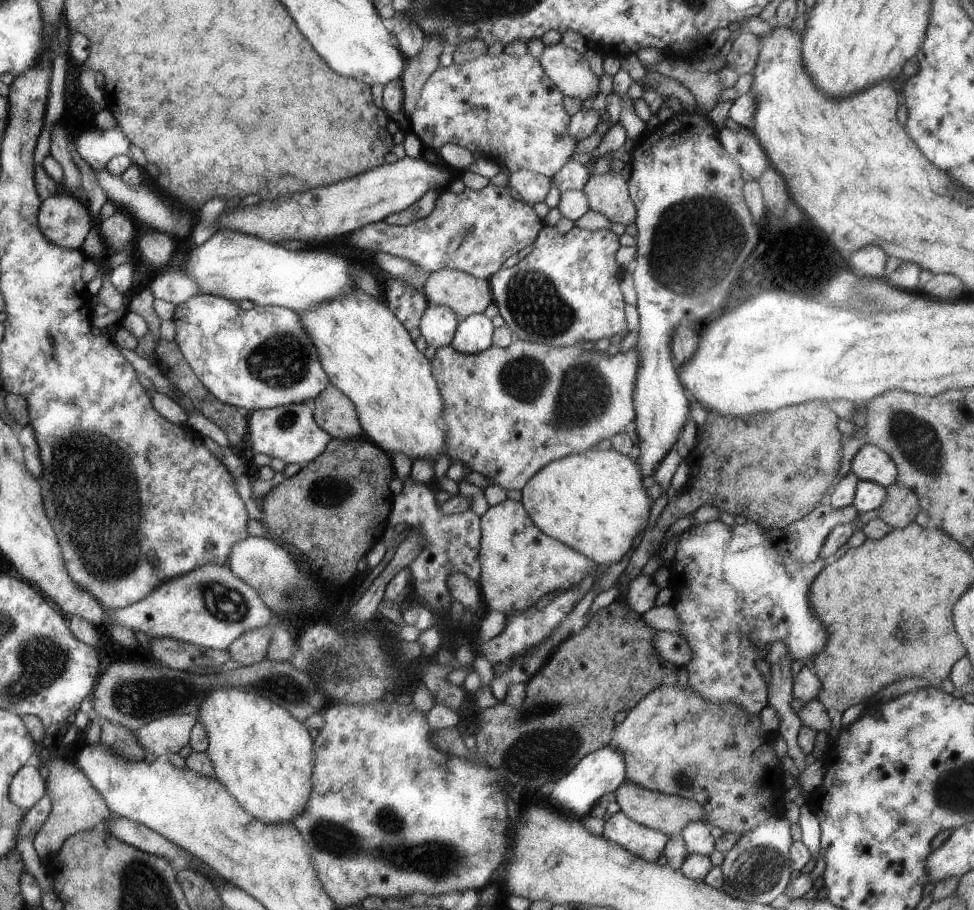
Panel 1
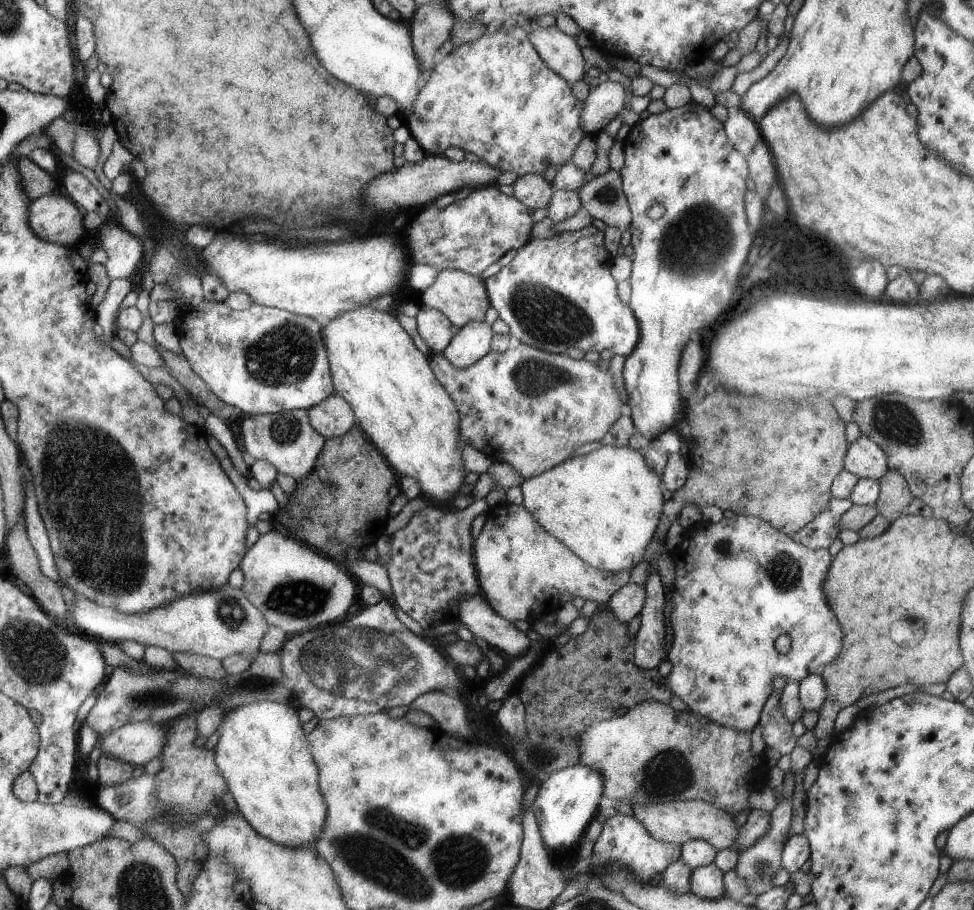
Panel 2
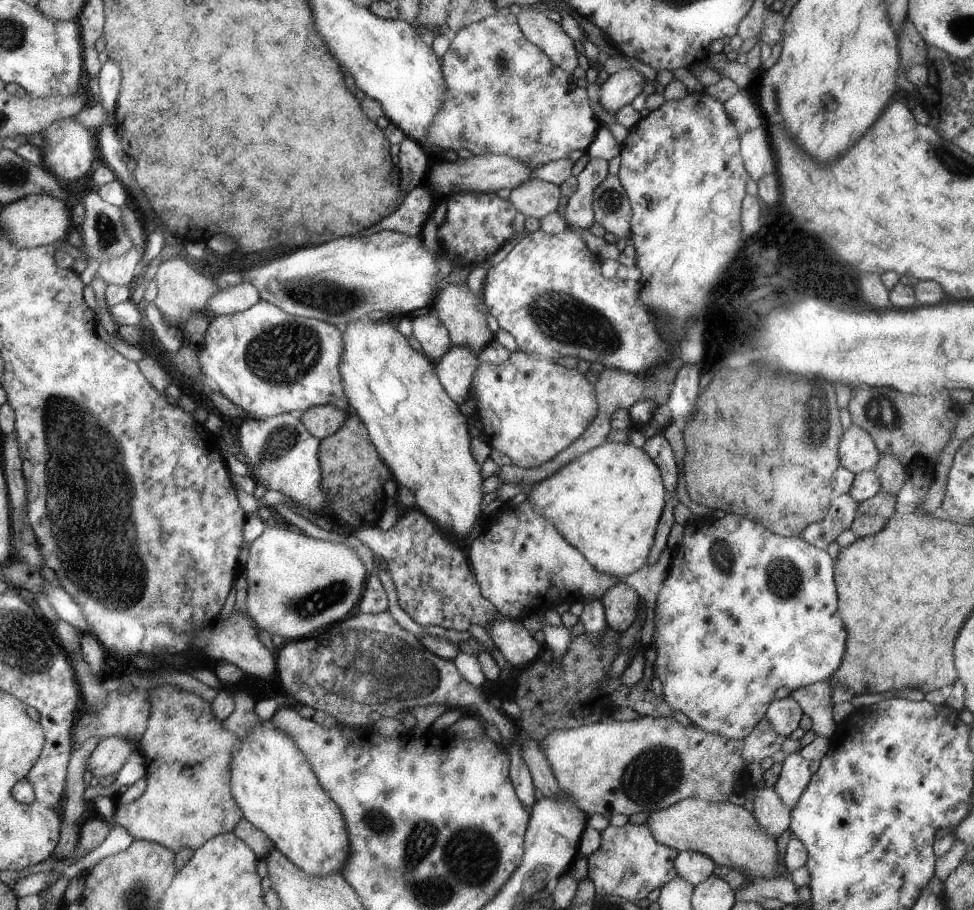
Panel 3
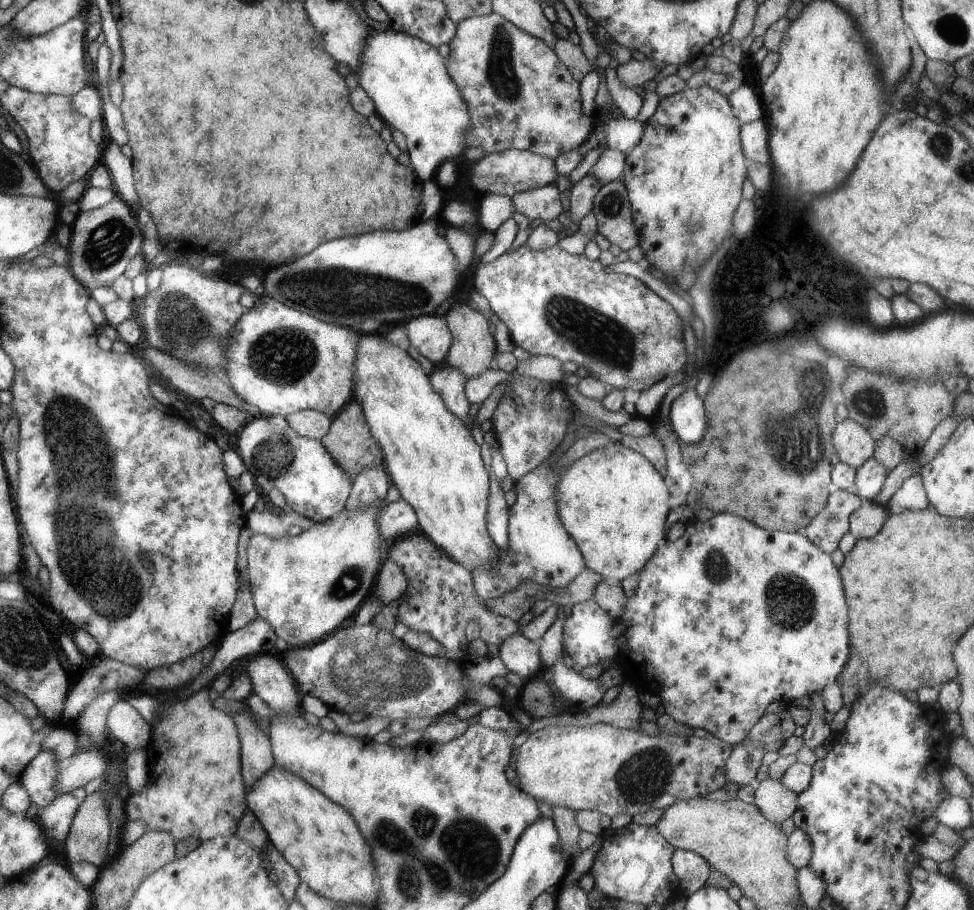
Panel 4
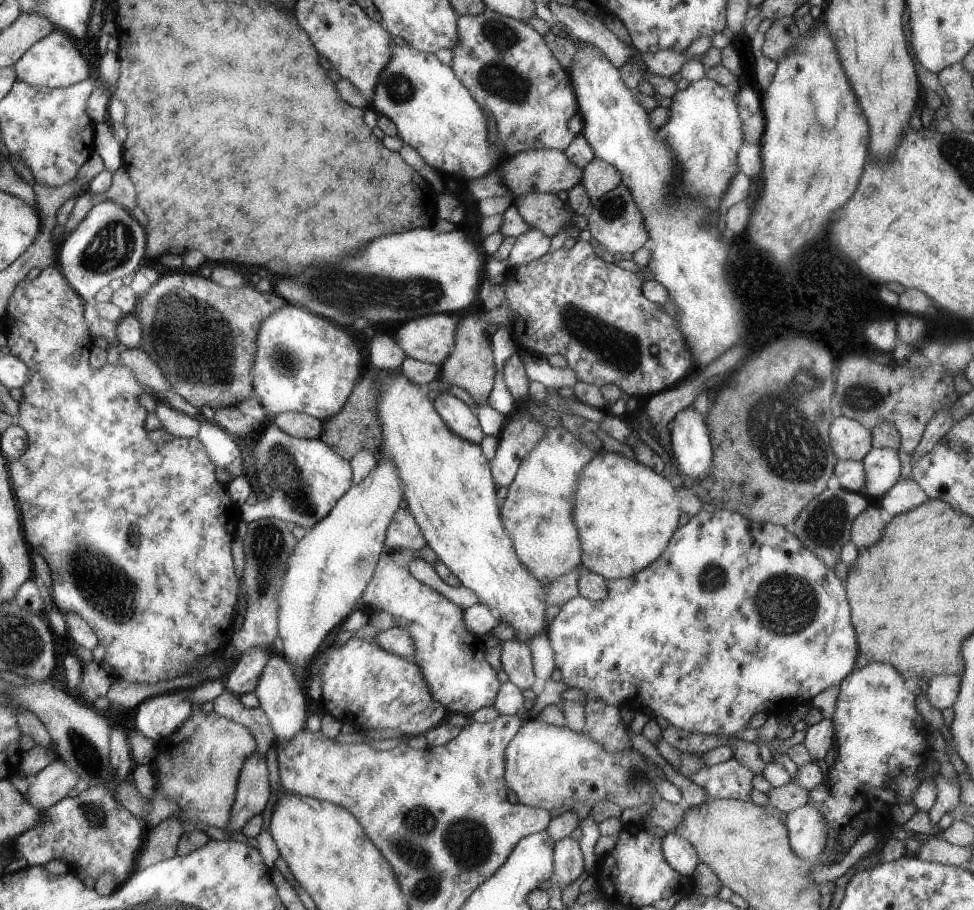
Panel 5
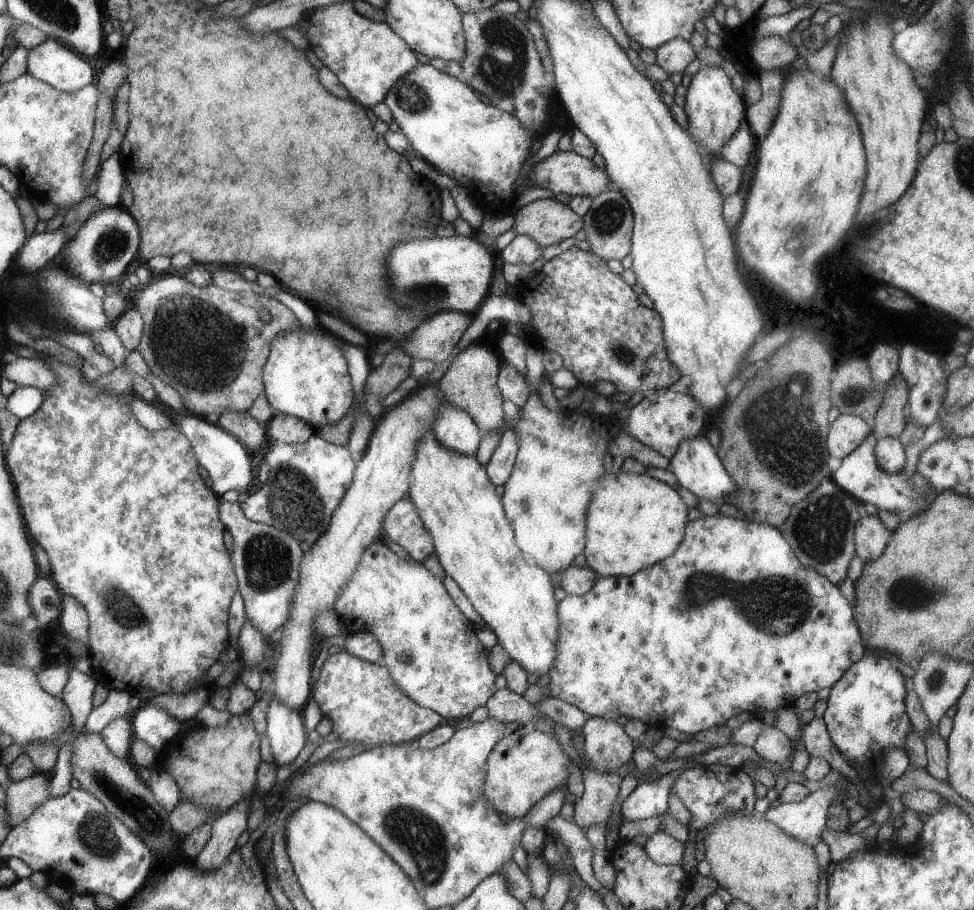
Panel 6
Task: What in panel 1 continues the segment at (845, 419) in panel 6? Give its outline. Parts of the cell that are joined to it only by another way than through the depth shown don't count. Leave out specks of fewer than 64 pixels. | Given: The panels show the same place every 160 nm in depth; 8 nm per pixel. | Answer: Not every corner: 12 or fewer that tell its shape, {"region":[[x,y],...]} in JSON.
{"region":[[868,442],[853,456],[851,472],[885,489],[897,479],[894,461]]}

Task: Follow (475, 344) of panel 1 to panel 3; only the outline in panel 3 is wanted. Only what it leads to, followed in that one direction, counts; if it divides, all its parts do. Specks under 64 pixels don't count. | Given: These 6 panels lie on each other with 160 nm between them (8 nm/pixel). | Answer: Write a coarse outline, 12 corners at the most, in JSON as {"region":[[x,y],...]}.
{"region":[[451,346],[435,365],[457,403],[470,396],[479,352]]}

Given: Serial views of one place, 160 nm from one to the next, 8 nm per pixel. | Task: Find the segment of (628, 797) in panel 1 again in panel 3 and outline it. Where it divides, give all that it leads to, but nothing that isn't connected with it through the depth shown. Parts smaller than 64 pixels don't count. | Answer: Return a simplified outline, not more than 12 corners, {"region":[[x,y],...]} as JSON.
{"region":[[684,799],[649,813],[661,845],[777,873],[776,838],[733,803]]}

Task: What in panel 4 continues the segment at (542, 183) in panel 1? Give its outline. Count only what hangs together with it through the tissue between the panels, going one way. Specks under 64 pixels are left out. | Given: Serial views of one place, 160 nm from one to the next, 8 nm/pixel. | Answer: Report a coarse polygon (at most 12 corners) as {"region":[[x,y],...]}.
{"region":[[557,183],[516,193],[516,211],[537,224],[563,212]]}

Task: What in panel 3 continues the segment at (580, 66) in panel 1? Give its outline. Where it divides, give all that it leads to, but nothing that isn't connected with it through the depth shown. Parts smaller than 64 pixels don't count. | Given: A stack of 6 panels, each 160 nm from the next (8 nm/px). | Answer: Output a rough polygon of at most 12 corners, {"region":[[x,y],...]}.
{"region":[[539,5],[514,8],[524,36],[554,66],[579,66],[574,41]]}

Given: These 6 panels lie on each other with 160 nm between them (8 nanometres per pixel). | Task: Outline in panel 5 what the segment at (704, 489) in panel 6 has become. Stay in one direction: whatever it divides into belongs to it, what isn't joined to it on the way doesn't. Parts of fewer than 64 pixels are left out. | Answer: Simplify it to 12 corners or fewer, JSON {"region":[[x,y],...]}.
{"region":[[694,407],[670,422],[685,487],[713,469],[707,424]]}

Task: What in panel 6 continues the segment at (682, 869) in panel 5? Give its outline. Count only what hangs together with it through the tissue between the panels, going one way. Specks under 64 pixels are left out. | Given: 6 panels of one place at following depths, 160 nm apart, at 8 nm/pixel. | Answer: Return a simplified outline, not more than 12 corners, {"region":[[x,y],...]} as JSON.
{"region":[[656,831],[643,846],[661,865],[680,865],[685,844]]}

